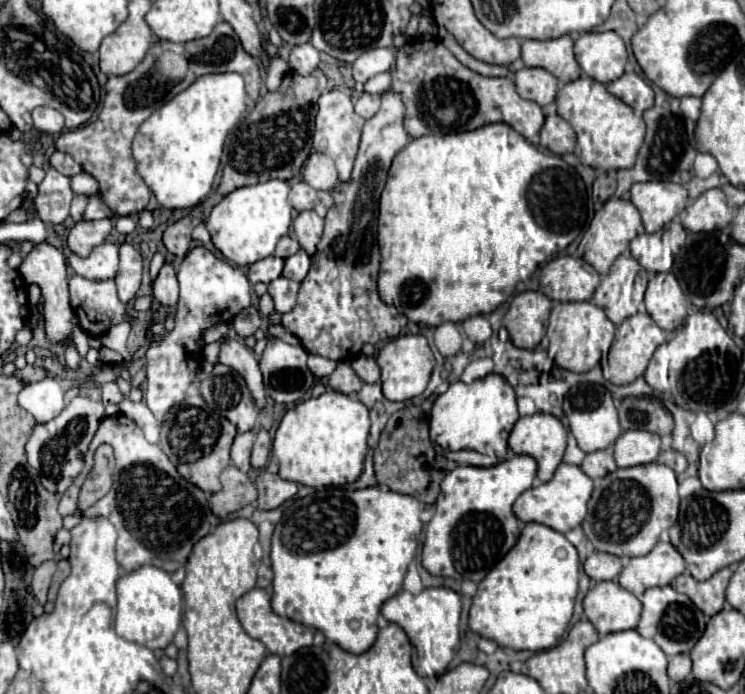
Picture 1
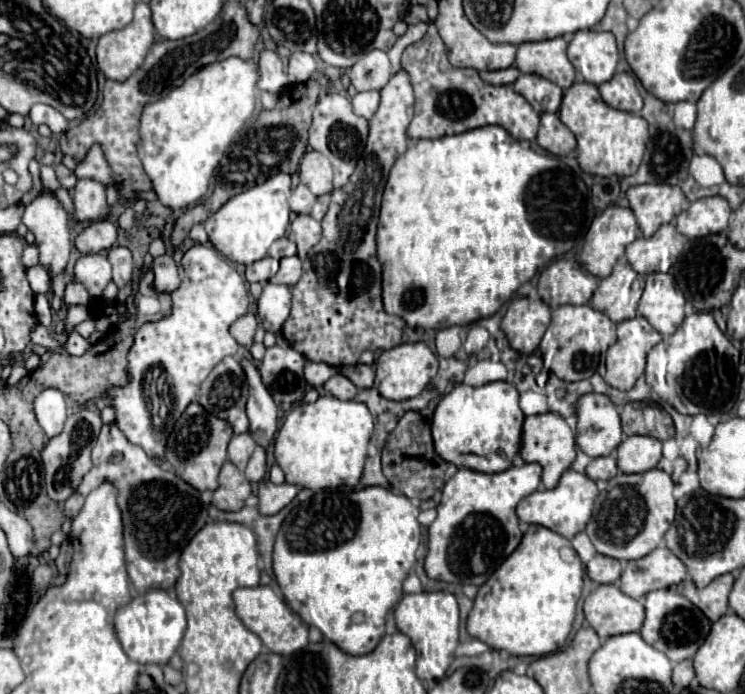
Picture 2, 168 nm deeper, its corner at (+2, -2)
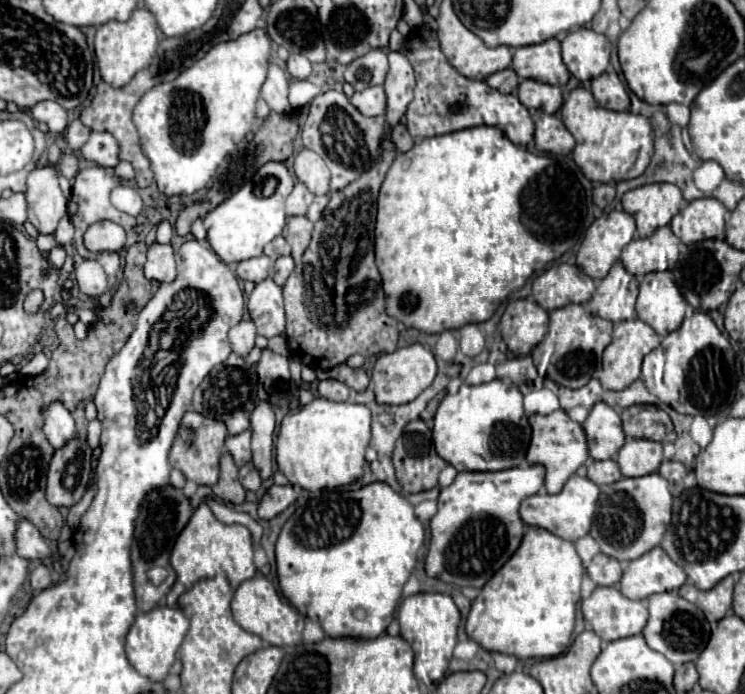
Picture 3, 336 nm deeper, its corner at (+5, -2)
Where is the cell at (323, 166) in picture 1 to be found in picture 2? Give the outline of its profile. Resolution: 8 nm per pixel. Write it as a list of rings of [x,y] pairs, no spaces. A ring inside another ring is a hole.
[[[306,151],[300,161],[300,181],[308,185],[314,195],[332,193],[332,165],[318,151]]]

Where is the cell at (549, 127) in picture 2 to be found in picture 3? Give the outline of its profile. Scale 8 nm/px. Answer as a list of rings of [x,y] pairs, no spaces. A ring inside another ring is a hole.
[[[537,111],[535,117],[535,147],[553,155],[569,155],[575,147],[573,135],[567,131],[557,115]]]

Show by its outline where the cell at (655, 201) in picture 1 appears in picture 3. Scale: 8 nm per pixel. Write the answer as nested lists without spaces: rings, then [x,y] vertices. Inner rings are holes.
[[[653,183],[631,189],[623,195],[623,209],[635,217],[639,237],[649,237],[655,229],[669,225],[681,209],[681,191],[673,183]]]

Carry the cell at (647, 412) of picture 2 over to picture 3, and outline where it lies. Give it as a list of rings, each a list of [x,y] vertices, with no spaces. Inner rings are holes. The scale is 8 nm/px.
[[[633,405],[621,413],[623,431],[627,437],[641,437],[659,443],[675,441],[675,431],[669,415],[655,405]]]

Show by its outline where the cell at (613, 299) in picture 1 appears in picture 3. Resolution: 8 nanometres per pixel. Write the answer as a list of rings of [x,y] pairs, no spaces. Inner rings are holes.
[[[617,261],[609,275],[597,283],[595,295],[589,303],[585,303],[587,311],[613,323],[633,319],[637,293],[631,285],[635,285],[635,277],[623,267],[621,261]]]

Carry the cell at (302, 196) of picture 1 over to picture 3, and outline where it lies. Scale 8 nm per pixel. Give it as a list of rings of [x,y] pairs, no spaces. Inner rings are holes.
[[[297,183],[293,193],[287,199],[287,217],[305,215],[309,205],[311,205],[311,201],[313,201],[313,193],[303,183]]]

